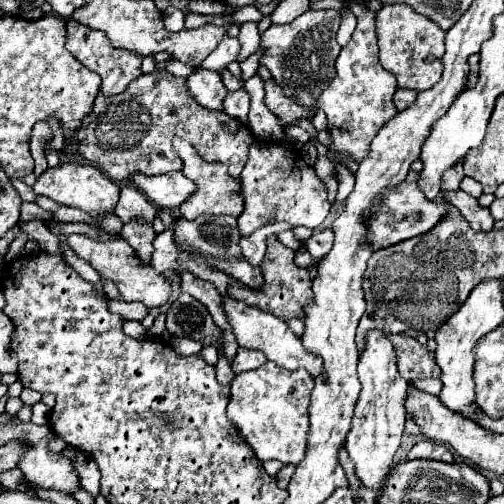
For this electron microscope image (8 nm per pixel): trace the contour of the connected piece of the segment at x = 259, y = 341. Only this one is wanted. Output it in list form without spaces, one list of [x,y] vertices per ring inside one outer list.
[[[222,294],[222,310],[224,310],[228,324],[232,326],[232,332],[236,334],[236,340],[240,346],[262,350],[268,360],[276,362],[278,366],[282,366],[286,370],[306,368],[312,376],[316,376],[316,372],[320,372],[320,360],[316,360],[316,356],[312,356],[310,352],[304,352],[300,338],[284,324],[284,320],[280,320],[268,312],[260,312],[258,308],[252,308],[240,300],[234,300],[230,294]]]

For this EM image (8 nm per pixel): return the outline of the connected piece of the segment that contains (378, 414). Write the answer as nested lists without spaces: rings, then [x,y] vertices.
[[[384,330],[366,332],[364,350],[358,360],[358,376],[362,382],[362,394],[354,410],[352,428],[346,436],[346,450],[354,462],[354,474],[362,486],[380,494],[404,432],[406,410],[402,404],[408,386],[408,382],[398,372],[396,350],[394,344],[386,338]]]

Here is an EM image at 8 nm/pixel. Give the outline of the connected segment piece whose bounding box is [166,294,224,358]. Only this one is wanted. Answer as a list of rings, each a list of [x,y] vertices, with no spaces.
[[[180,294],[166,312],[166,328],[174,336],[192,336],[204,346],[214,346],[218,358],[224,358],[222,330],[214,324],[208,308],[188,294]]]

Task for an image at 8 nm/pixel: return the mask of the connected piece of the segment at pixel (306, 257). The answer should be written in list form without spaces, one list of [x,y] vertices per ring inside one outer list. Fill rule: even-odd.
[[[302,244],[302,246],[296,250],[294,264],[302,266],[302,268],[312,268],[312,266],[316,266],[316,264],[318,264],[318,260],[312,260],[312,256],[310,256],[310,254],[308,254],[308,250],[306,250],[306,246]]]

